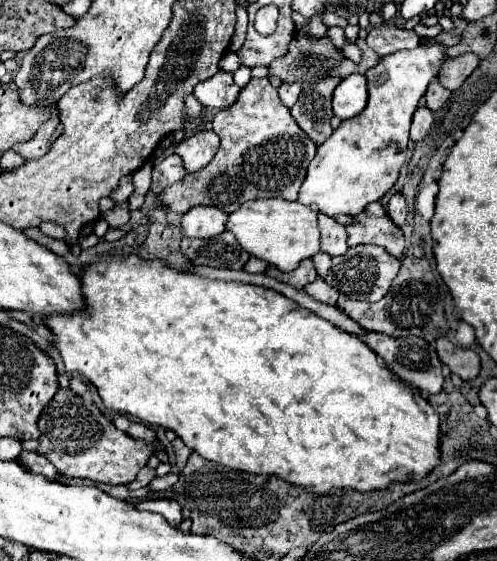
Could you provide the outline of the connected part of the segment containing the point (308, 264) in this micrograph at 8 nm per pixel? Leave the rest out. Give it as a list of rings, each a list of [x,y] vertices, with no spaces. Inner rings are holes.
[[[304,260],[304,262],[300,262],[300,266],[296,270],[292,270],[292,274],[282,274],[274,266],[268,266],[266,276],[272,276],[272,278],[276,278],[280,282],[286,282],[286,284],[290,284],[294,288],[304,288],[306,284],[316,280],[316,270],[312,266],[312,260]]]

